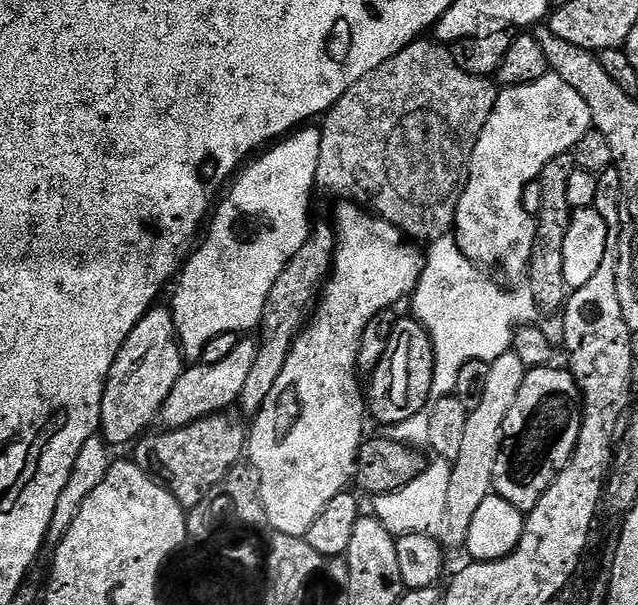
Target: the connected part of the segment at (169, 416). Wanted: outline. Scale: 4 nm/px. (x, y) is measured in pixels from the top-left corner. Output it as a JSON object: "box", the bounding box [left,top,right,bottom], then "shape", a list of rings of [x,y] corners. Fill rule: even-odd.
{"box":[157,337,259,430],"shape":[[[244,337],[236,347],[229,352],[225,360],[217,364],[191,364],[184,369],[182,376],[173,384],[173,392],[165,400],[157,419],[160,427],[176,430],[185,428],[211,414],[230,411],[238,403],[241,388],[245,388],[245,379],[253,368],[253,360],[257,360],[259,343],[254,337]],[[247,338],[247,339],[245,339]]]}

